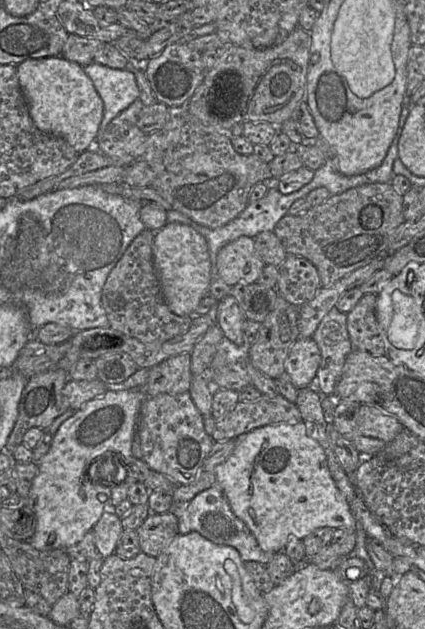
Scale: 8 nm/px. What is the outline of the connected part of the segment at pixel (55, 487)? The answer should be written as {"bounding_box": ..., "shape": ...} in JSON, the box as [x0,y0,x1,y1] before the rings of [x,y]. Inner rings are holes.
{"bounding_box":[24,389,147,551],"shape":[[[108,389],[103,395],[83,404],[73,416],[60,425],[52,437],[48,452],[37,461],[38,472],[32,481],[28,498],[24,498],[27,499],[37,518],[35,532],[28,540],[35,549],[40,551],[66,550],[80,542],[98,522],[105,505],[111,504],[111,487],[92,481],[87,475],[87,470],[97,458],[105,454],[117,454],[121,457],[124,465],[130,466],[135,458],[132,455],[133,436],[136,424],[138,430],[139,412],[146,398],[147,395],[142,389]]]}

